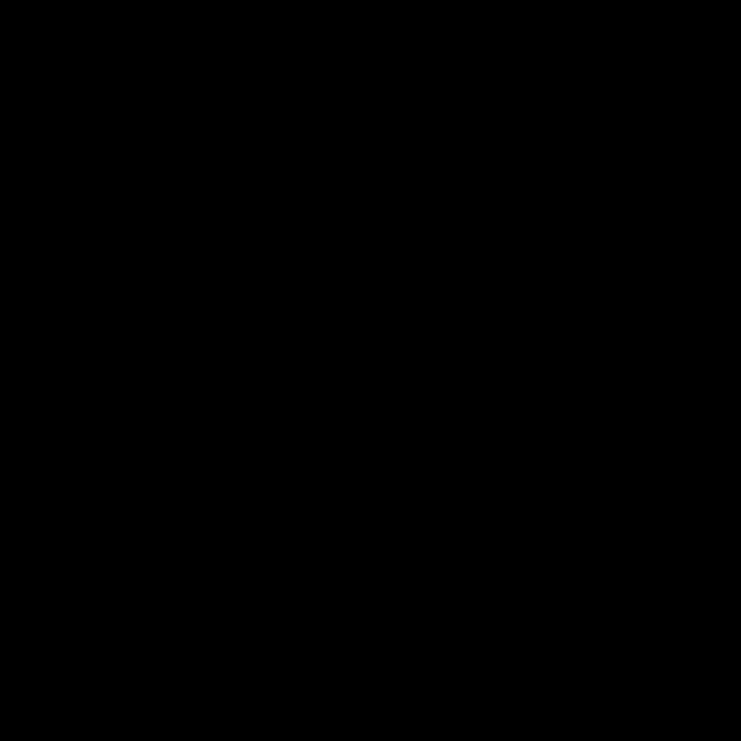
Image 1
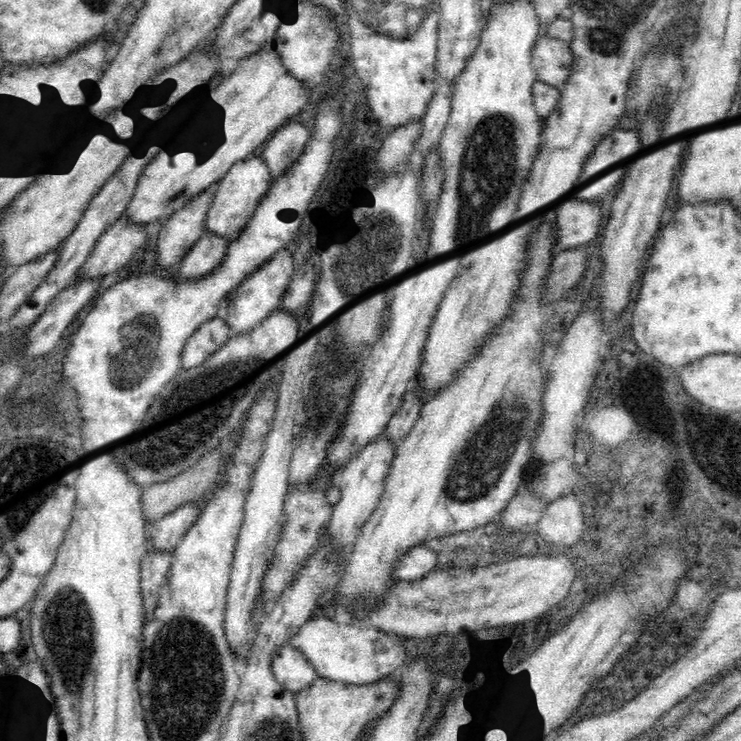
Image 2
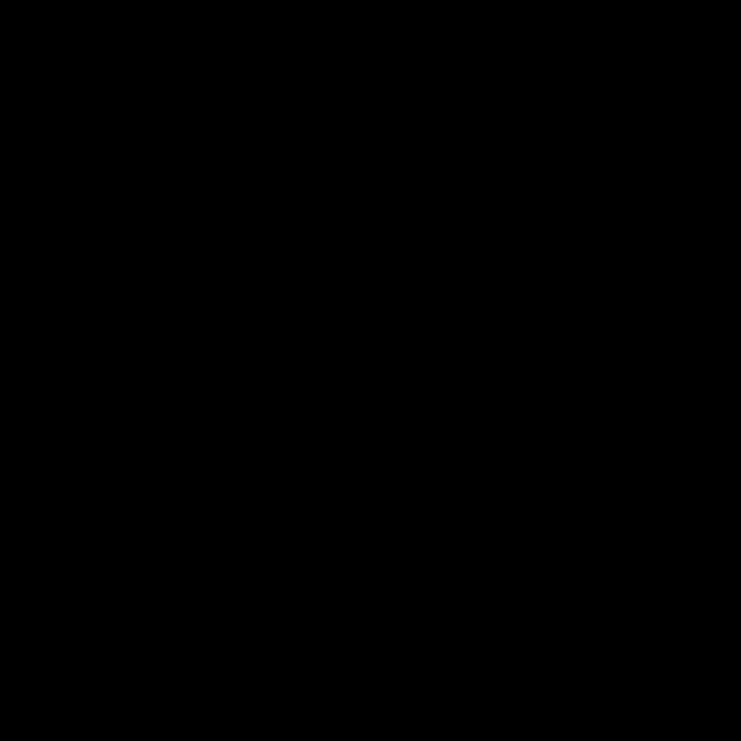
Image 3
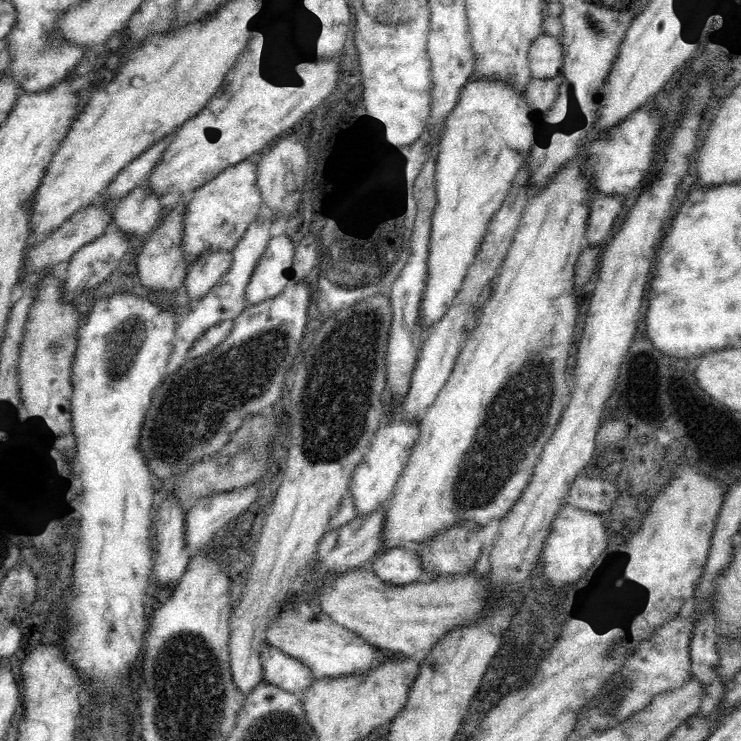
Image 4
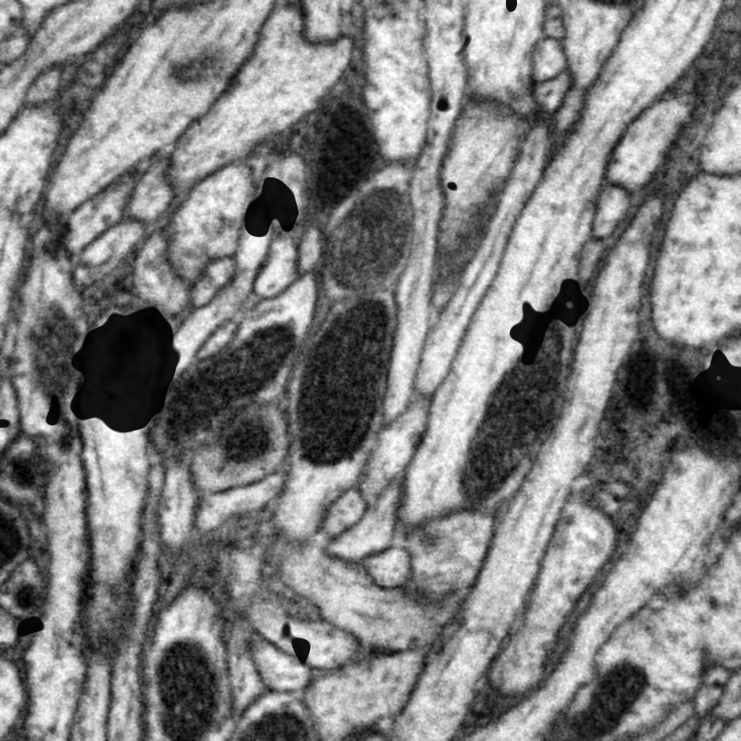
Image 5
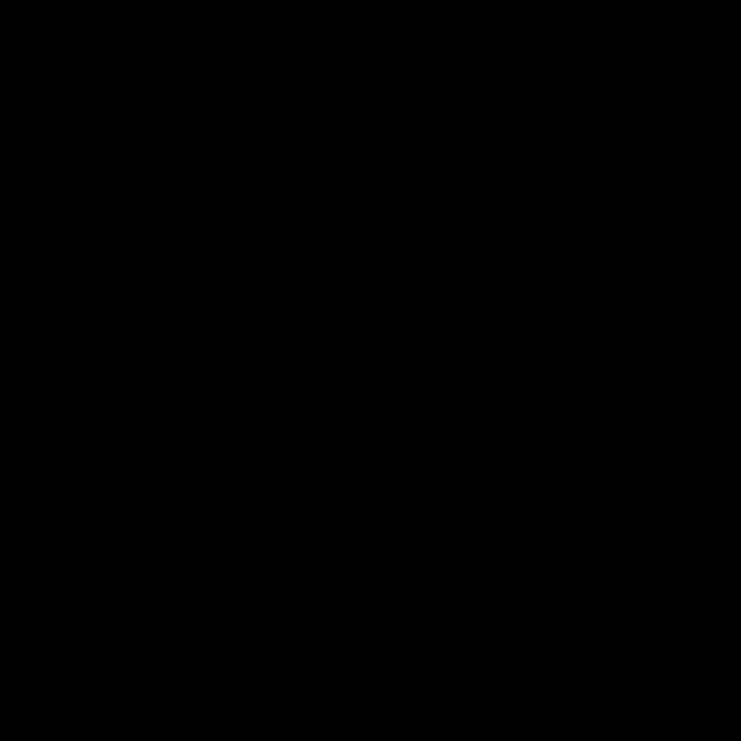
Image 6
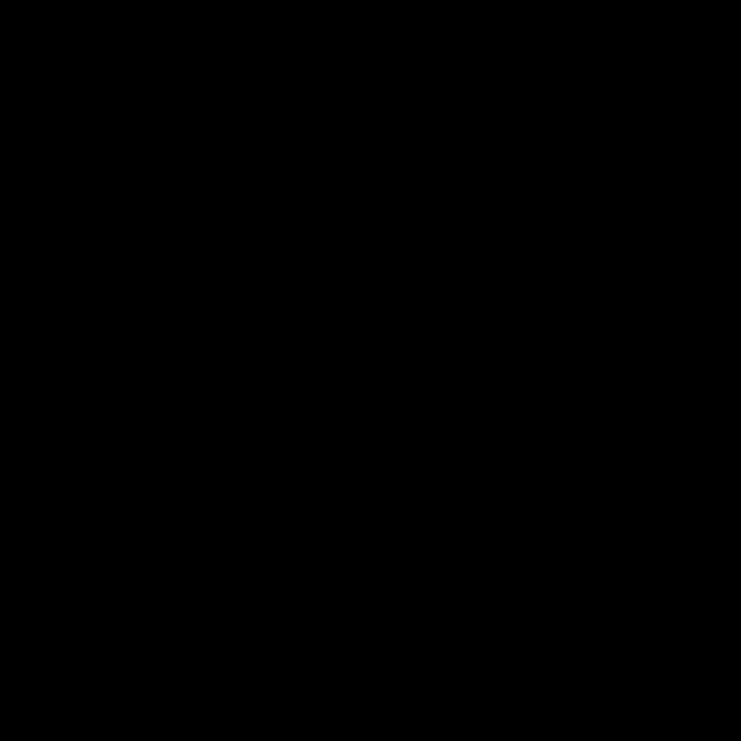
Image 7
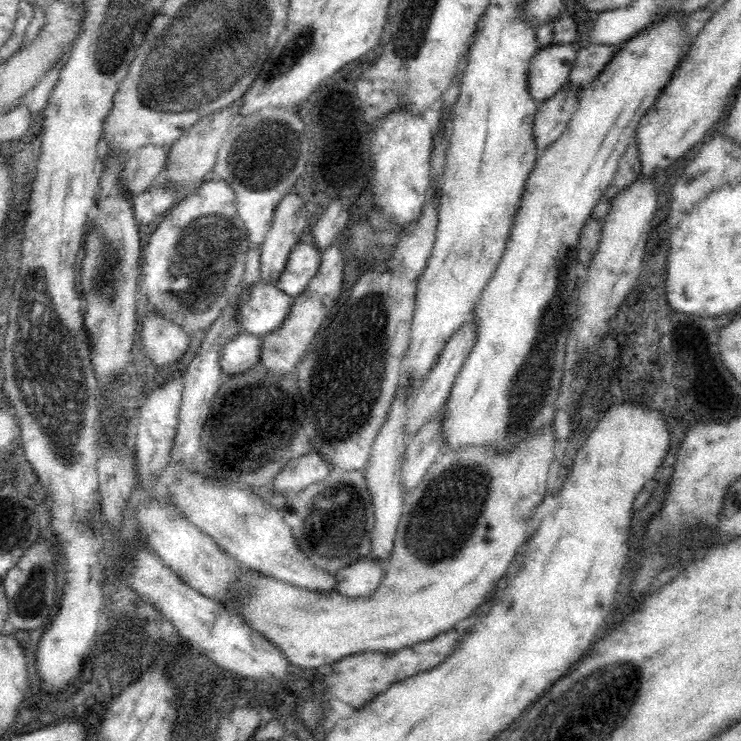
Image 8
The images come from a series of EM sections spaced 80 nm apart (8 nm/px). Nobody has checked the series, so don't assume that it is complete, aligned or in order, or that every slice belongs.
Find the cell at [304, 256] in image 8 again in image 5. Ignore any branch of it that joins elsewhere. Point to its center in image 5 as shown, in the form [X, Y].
[280, 271]

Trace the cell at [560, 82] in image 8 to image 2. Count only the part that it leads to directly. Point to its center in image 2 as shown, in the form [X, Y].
[553, 61]

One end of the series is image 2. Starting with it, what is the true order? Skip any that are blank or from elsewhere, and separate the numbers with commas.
2, 4, 5, 8

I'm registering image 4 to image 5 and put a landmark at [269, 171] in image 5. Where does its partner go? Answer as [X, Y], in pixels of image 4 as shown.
[269, 171]

